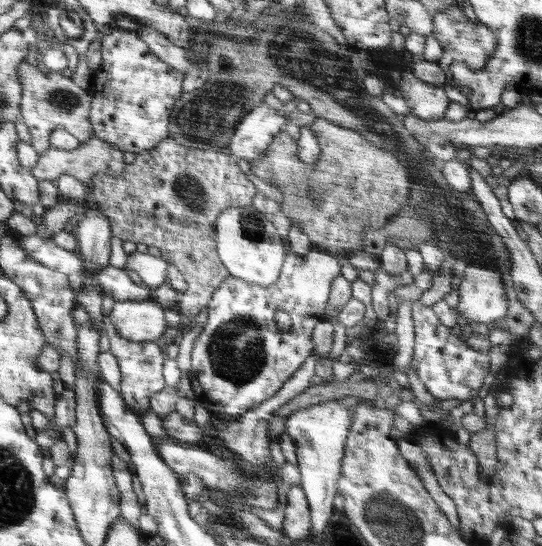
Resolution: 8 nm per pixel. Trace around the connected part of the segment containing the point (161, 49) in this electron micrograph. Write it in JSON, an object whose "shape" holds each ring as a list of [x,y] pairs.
{"shape":[[[144,26],[137,29],[137,37],[141,38],[148,50],[161,61],[170,64],[174,69],[187,73],[194,68],[185,55],[184,49],[173,45],[167,38],[155,29]]]}

